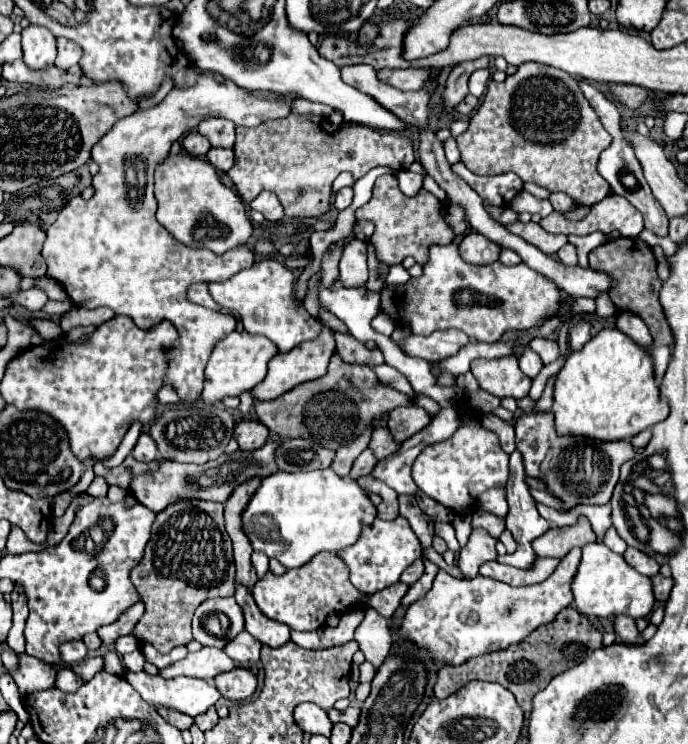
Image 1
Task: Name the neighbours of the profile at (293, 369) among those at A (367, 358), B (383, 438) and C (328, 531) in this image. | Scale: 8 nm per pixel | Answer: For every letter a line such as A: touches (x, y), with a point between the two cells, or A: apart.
A: touches (334, 341)
B: apart
C: apart

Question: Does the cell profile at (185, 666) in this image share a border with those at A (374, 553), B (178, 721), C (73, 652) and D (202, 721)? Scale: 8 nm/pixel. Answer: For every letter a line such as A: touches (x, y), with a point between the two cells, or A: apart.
A: apart
B: apart
C: apart
D: apart

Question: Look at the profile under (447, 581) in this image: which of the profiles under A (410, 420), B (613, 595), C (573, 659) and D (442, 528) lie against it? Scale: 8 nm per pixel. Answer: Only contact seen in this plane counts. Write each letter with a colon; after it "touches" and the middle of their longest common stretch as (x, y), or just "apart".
A: apart
B: touches (574, 576)
C: touches (510, 644)
D: apart

